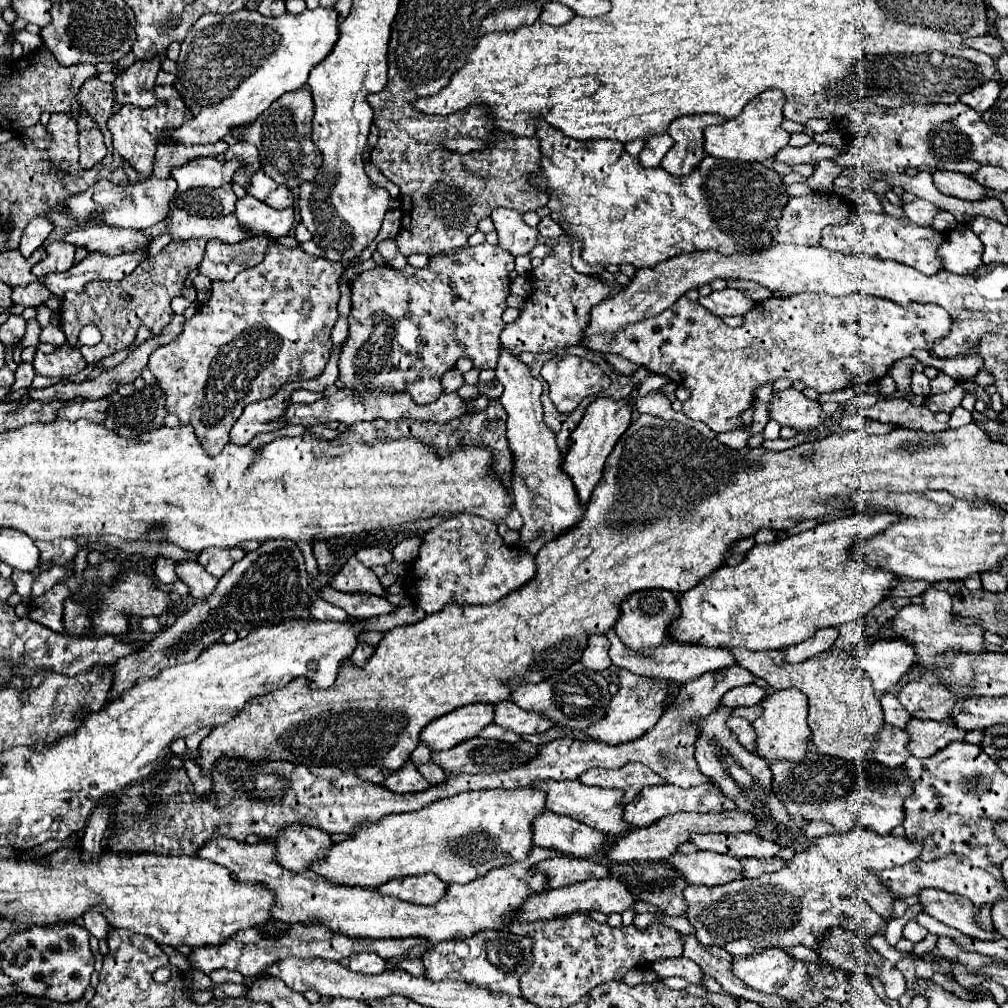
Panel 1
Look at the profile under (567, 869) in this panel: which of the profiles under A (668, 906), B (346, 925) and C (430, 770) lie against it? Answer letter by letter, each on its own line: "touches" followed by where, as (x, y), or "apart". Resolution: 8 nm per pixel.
A: touches (607, 869)
B: touches (541, 872)
C: apart

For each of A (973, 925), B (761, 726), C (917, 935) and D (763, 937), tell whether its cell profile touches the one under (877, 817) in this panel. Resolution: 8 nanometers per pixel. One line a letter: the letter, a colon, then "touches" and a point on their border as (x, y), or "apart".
A: apart
B: touches (791, 759)
C: apart
D: touches (863, 827)

